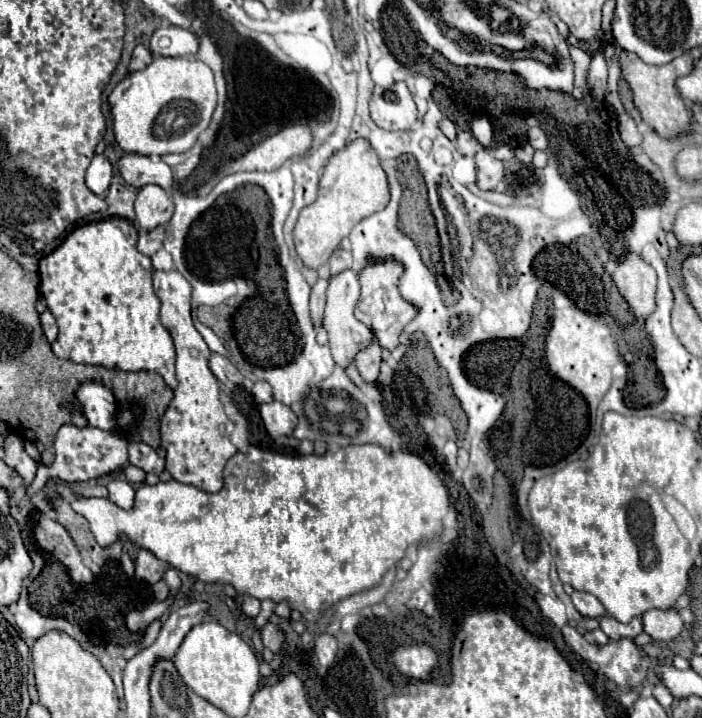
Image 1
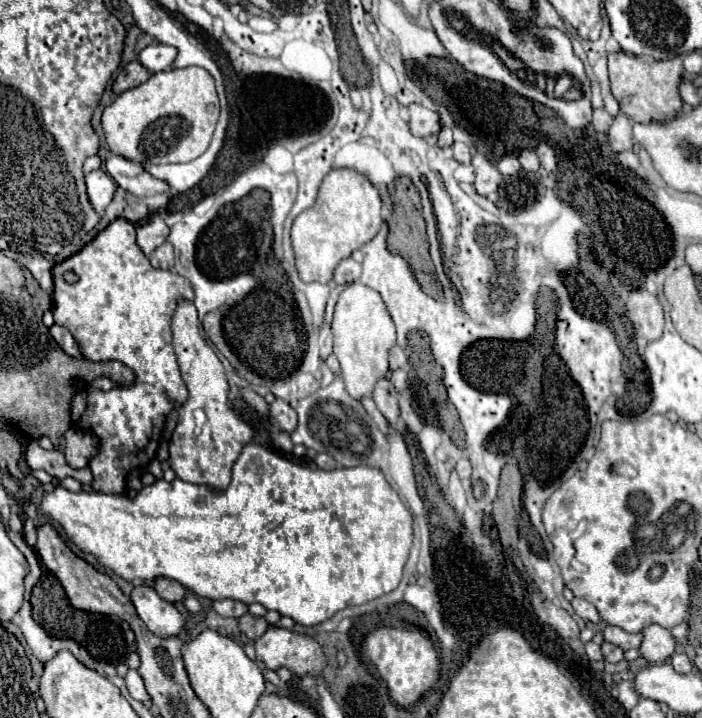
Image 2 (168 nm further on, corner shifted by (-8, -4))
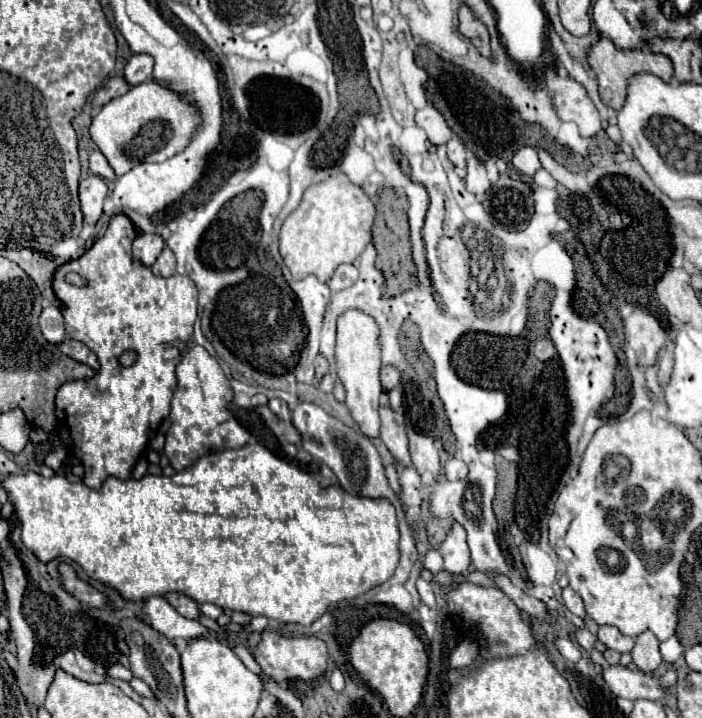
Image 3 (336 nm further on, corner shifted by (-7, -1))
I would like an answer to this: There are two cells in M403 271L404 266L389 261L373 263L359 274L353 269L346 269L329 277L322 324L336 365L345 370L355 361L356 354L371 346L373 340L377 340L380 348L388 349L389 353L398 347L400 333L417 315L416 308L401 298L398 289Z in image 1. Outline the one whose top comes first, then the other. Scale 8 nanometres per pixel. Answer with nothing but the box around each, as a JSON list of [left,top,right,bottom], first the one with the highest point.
[[355,261,417,353],[322,269,375,370]]

